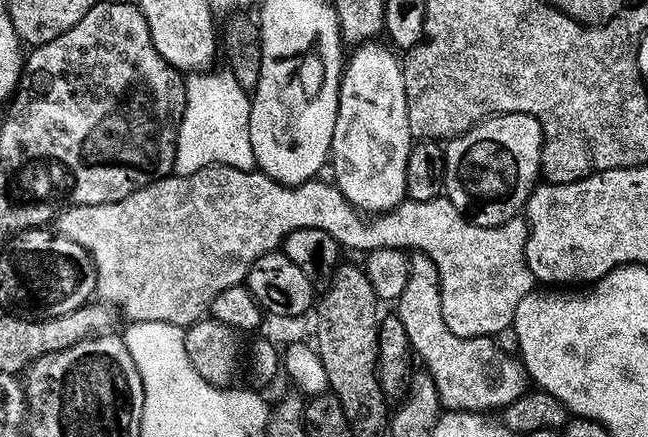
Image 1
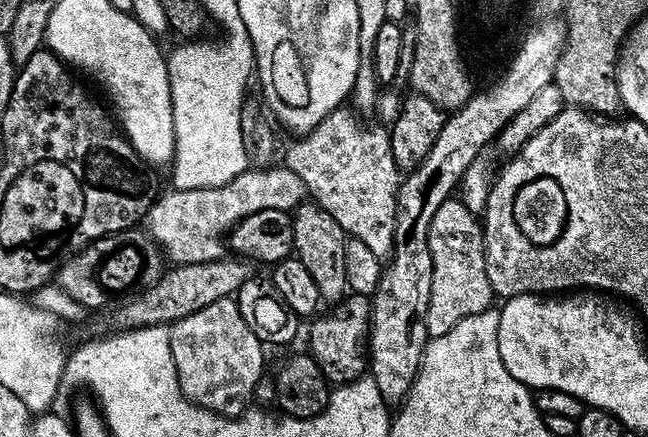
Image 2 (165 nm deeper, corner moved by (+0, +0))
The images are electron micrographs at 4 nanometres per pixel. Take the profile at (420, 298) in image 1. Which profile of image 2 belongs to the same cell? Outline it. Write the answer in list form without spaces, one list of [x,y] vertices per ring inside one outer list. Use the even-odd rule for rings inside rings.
[[[347,107],[335,108],[330,115],[311,132],[301,135],[288,148],[283,163],[294,174],[298,174],[301,185],[313,192],[315,203],[325,210],[342,226],[349,237],[356,237],[381,258],[387,257],[396,243],[396,195],[402,179],[401,169],[396,167],[390,142],[390,132],[384,128],[362,128],[356,121],[355,111],[347,112]]]

